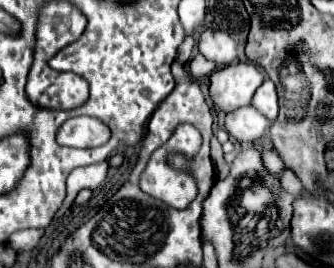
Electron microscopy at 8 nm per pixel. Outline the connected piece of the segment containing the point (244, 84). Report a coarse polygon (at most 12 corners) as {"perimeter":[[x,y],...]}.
{"perimeter":[[251,61],[209,77],[211,101],[223,113],[251,103],[263,73]]}

